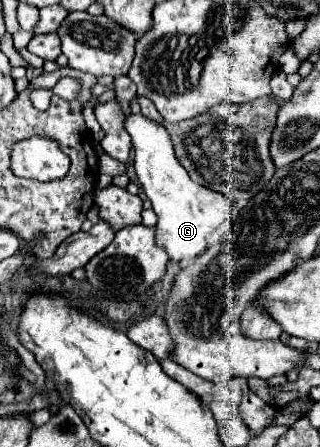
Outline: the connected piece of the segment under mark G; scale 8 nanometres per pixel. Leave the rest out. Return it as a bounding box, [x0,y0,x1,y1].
[125,113,229,263]

